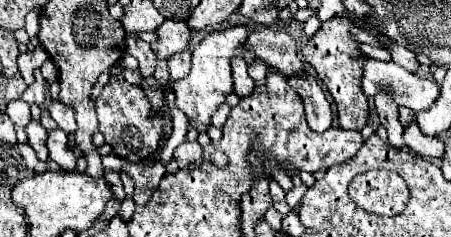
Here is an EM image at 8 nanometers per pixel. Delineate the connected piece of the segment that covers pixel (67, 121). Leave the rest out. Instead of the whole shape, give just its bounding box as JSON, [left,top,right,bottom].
[47,102,77,148]

